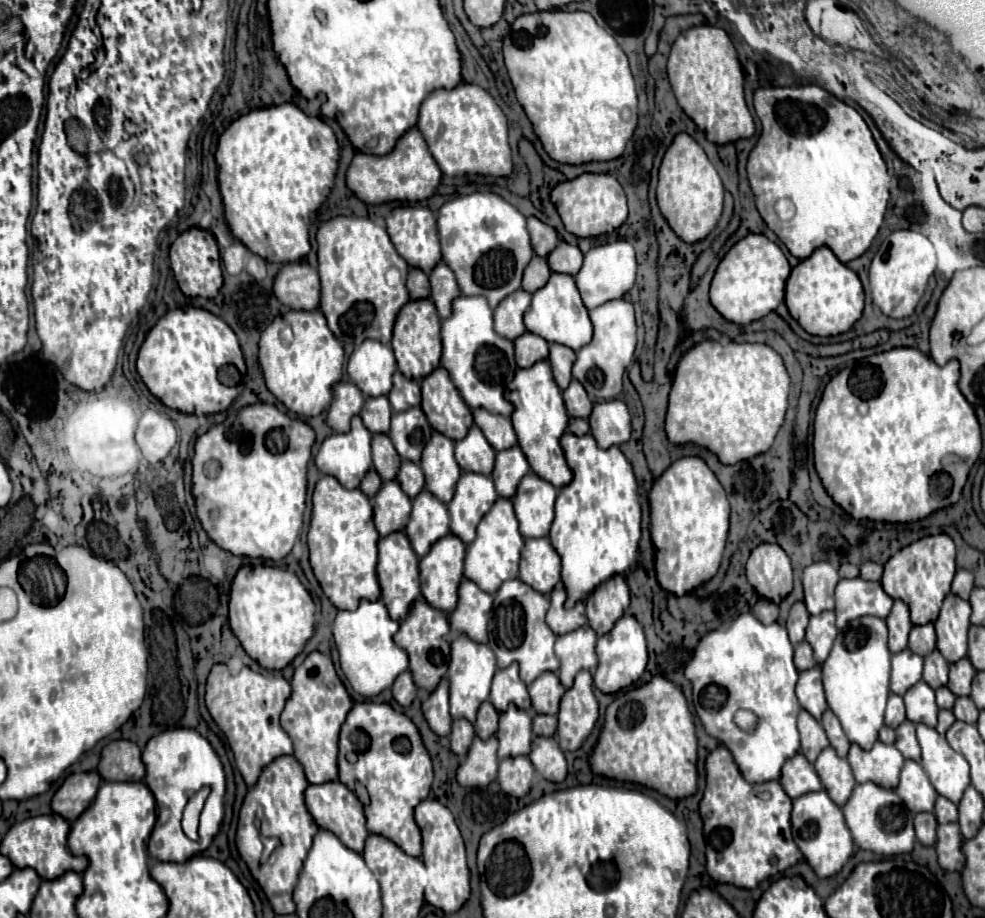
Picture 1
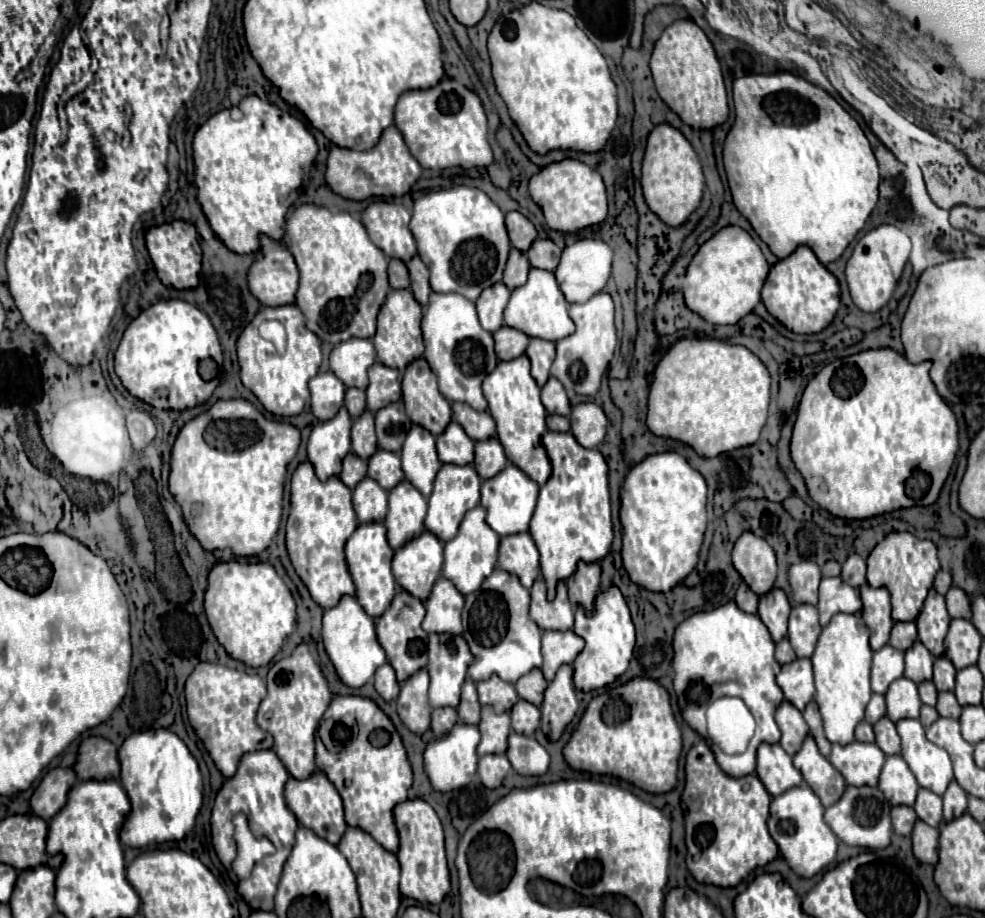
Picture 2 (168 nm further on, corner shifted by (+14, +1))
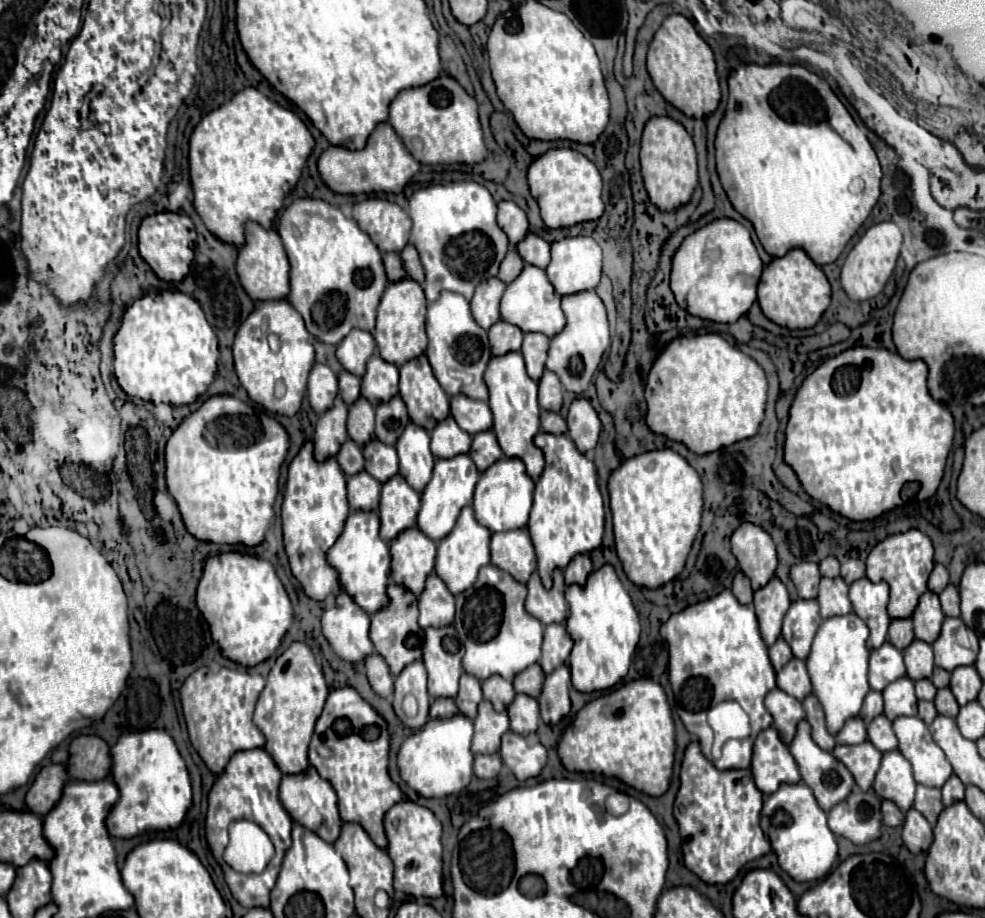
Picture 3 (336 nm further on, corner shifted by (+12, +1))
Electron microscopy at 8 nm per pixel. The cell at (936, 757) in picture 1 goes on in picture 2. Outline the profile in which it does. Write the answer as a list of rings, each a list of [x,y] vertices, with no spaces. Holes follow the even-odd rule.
[[[900,720],[896,730],[902,738],[902,758],[922,788],[942,796],[948,782],[954,780],[952,762],[944,748],[930,742],[918,720]]]

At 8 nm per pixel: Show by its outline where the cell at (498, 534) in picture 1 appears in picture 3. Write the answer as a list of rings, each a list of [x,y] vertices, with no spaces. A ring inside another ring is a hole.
[[[470,506],[462,508],[462,514],[458,516],[454,530],[438,544],[436,568],[434,568],[436,574],[446,582],[452,594],[460,594],[462,590],[468,590],[476,582],[478,570],[490,564],[490,538],[492,538],[492,532],[486,530],[486,526],[482,526],[474,518],[474,510],[470,510]]]

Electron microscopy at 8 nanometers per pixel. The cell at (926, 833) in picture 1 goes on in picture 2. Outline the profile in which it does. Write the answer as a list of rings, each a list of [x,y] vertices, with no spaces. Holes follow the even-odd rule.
[[[894,806],[890,810],[890,818],[892,818],[894,834],[900,834],[900,836],[910,836],[912,826],[918,820],[916,812],[912,808],[908,808],[908,806]]]

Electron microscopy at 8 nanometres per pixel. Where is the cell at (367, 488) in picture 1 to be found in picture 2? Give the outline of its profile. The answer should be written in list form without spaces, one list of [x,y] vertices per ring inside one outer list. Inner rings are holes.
[[[354,452],[346,454],[344,462],[342,462],[342,472],[340,472],[340,480],[348,486],[348,488],[354,488],[364,476],[366,476],[366,470],[368,470],[368,462],[358,458]]]

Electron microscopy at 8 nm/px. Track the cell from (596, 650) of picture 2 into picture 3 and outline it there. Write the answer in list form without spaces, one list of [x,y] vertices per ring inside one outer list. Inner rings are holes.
[[[606,564],[590,574],[584,588],[568,586],[566,600],[570,604],[566,626],[574,640],[570,652],[572,686],[580,692],[608,690],[628,674],[640,638],[640,620],[632,598],[624,590],[614,568]]]

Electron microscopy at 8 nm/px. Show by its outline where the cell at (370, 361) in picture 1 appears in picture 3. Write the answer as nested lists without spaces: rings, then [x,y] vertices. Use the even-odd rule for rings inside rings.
[[[352,330],[340,342],[340,346],[336,350],[336,358],[344,370],[362,378],[362,374],[366,374],[366,362],[374,354],[374,350],[376,350],[376,342],[370,332]]]

